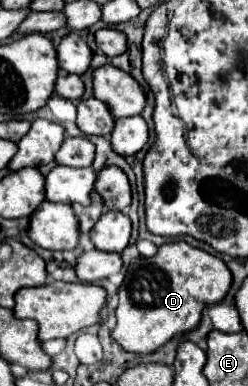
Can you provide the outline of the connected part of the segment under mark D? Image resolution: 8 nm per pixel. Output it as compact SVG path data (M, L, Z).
M183 240L167 242L159 248L159 252L153 258L139 258L135 264L129 266L125 280L117 294L119 296L119 306L115 310L117 326L113 328L111 336L127 352L151 354L157 348L161 348L165 342L169 342L173 336L195 330L201 324L203 310L209 304L221 302L227 296L229 288L231 288L231 272L221 258L217 258L201 248L193 248Z

